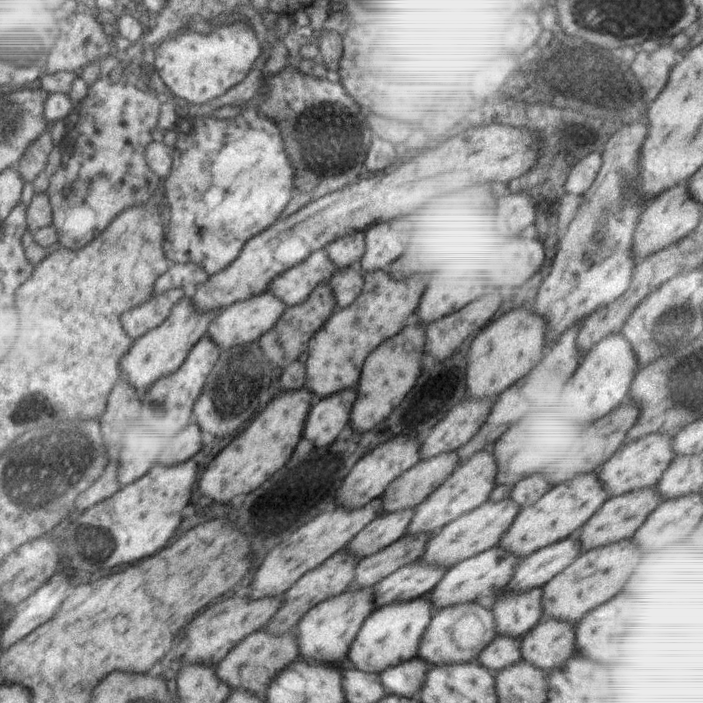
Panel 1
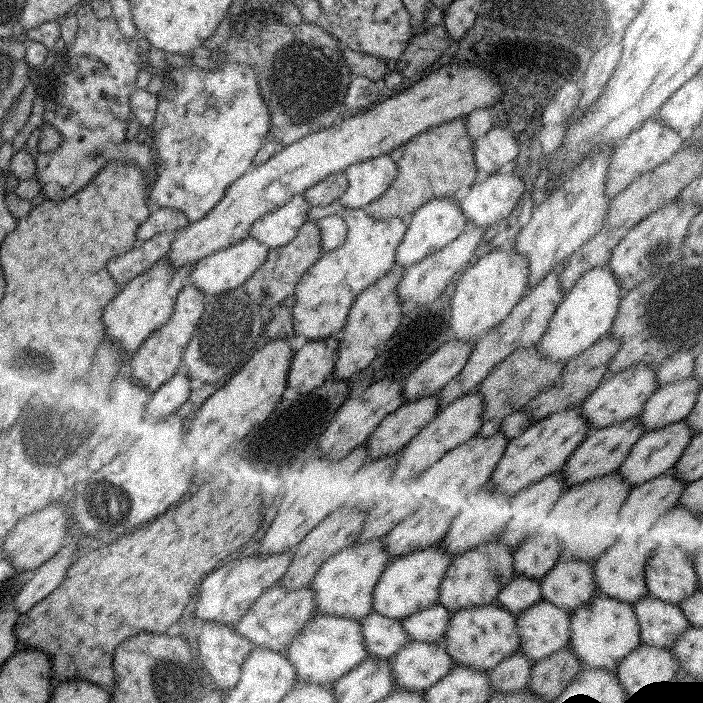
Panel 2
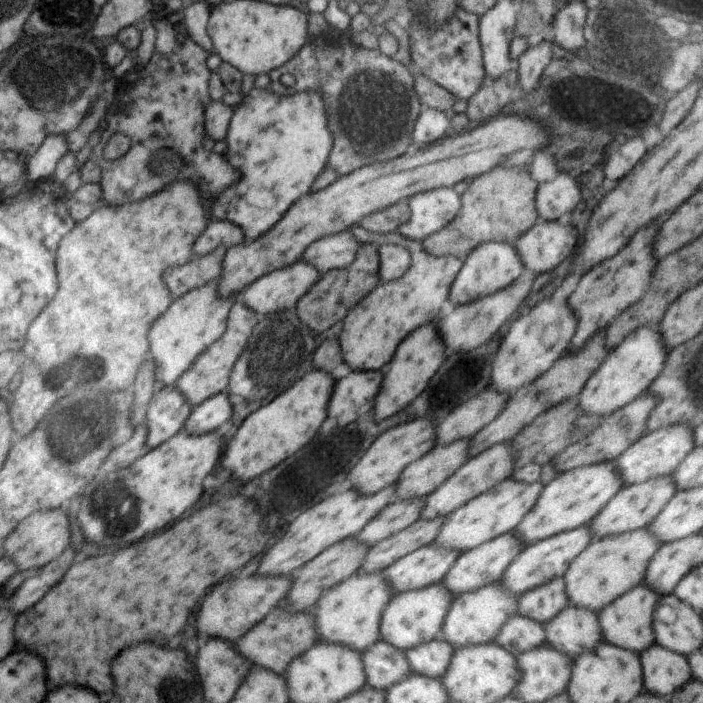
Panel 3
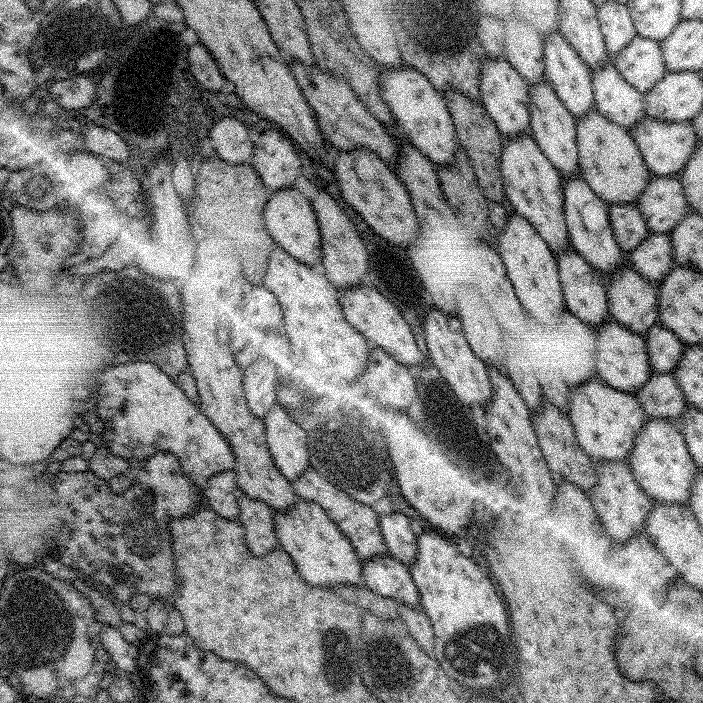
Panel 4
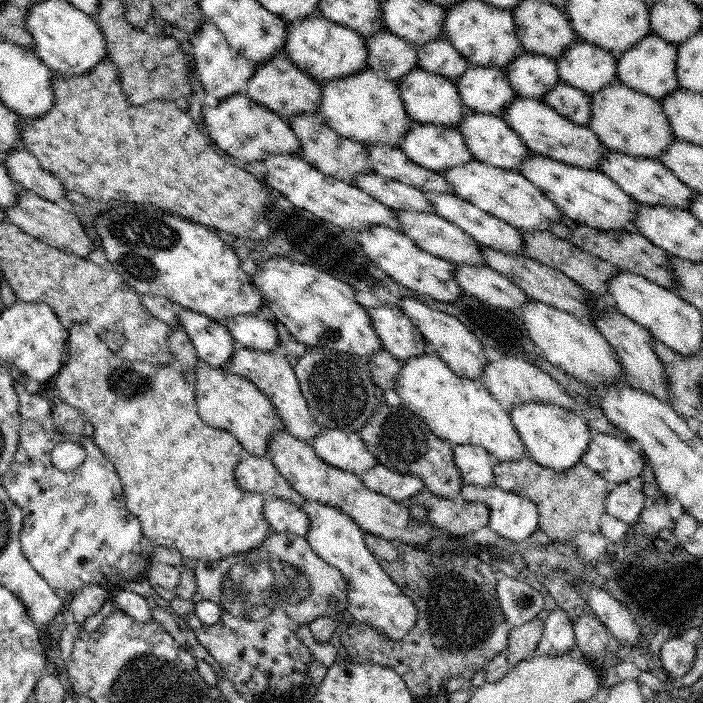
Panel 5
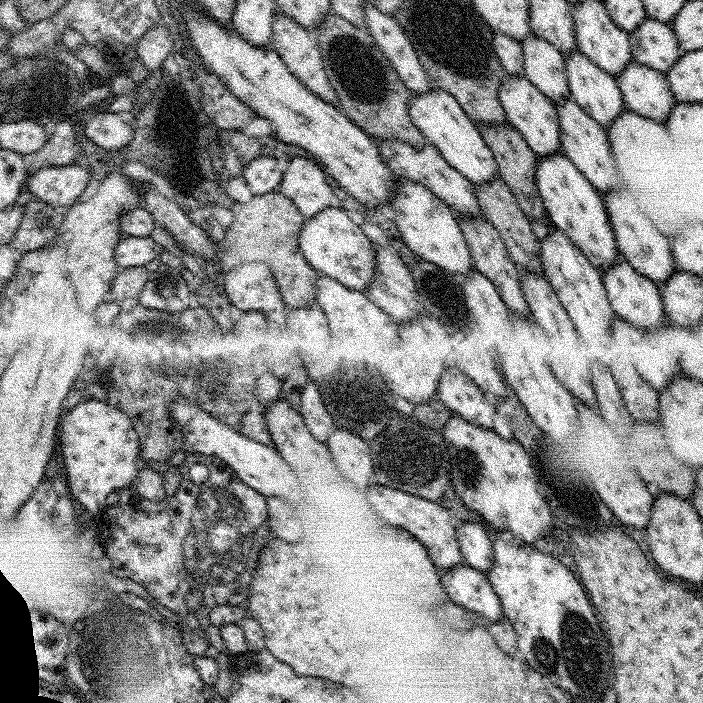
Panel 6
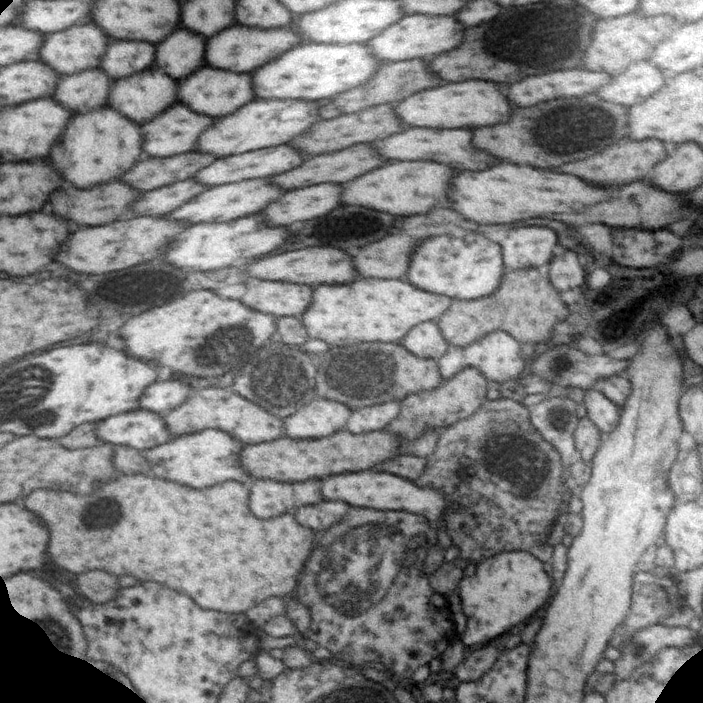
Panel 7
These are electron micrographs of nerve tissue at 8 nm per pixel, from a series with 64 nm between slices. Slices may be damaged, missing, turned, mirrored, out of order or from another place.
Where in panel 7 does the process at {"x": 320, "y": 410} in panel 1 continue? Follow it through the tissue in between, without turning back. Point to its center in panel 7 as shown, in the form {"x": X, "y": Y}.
{"x": 280, "y": 298}

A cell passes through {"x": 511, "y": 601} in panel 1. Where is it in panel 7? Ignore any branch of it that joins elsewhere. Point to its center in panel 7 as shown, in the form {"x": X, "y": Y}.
{"x": 261, "y": 9}

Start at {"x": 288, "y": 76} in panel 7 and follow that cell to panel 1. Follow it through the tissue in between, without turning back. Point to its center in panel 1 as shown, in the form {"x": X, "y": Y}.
{"x": 569, "y": 506}

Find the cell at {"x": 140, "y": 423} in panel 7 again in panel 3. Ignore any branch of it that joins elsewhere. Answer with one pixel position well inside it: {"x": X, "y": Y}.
{"x": 168, "y": 411}

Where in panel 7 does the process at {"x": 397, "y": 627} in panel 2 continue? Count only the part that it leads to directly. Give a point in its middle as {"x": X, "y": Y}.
{"x": 87, "y": 89}

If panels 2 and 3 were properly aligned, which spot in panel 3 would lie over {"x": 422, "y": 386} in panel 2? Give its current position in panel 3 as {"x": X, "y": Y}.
{"x": 468, "y": 421}

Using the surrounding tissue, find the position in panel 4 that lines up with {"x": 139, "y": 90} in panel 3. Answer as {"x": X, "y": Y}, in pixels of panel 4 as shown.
{"x": 64, "y": 540}

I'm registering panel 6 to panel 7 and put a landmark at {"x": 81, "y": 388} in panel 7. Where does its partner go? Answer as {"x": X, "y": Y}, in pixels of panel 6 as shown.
{"x": 542, "y": 610}

